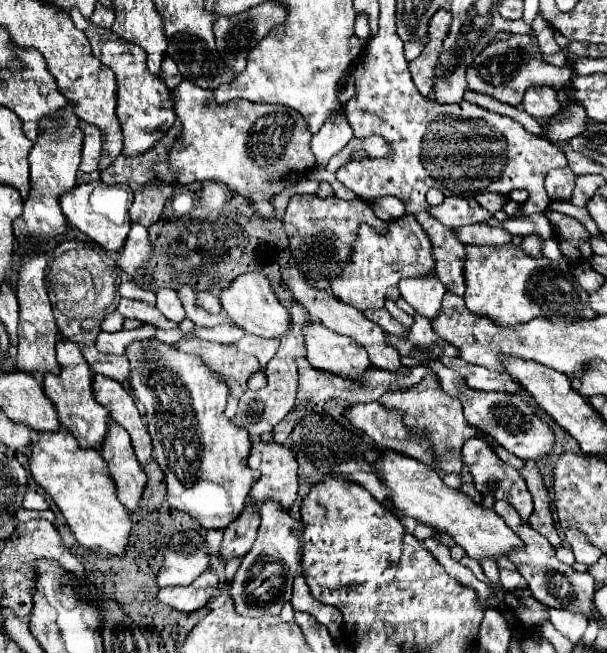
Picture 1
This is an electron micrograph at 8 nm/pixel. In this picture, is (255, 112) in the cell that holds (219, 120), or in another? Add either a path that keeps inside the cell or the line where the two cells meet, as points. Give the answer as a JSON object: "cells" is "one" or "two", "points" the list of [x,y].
{"cells":"one","points":[[237,113]]}

